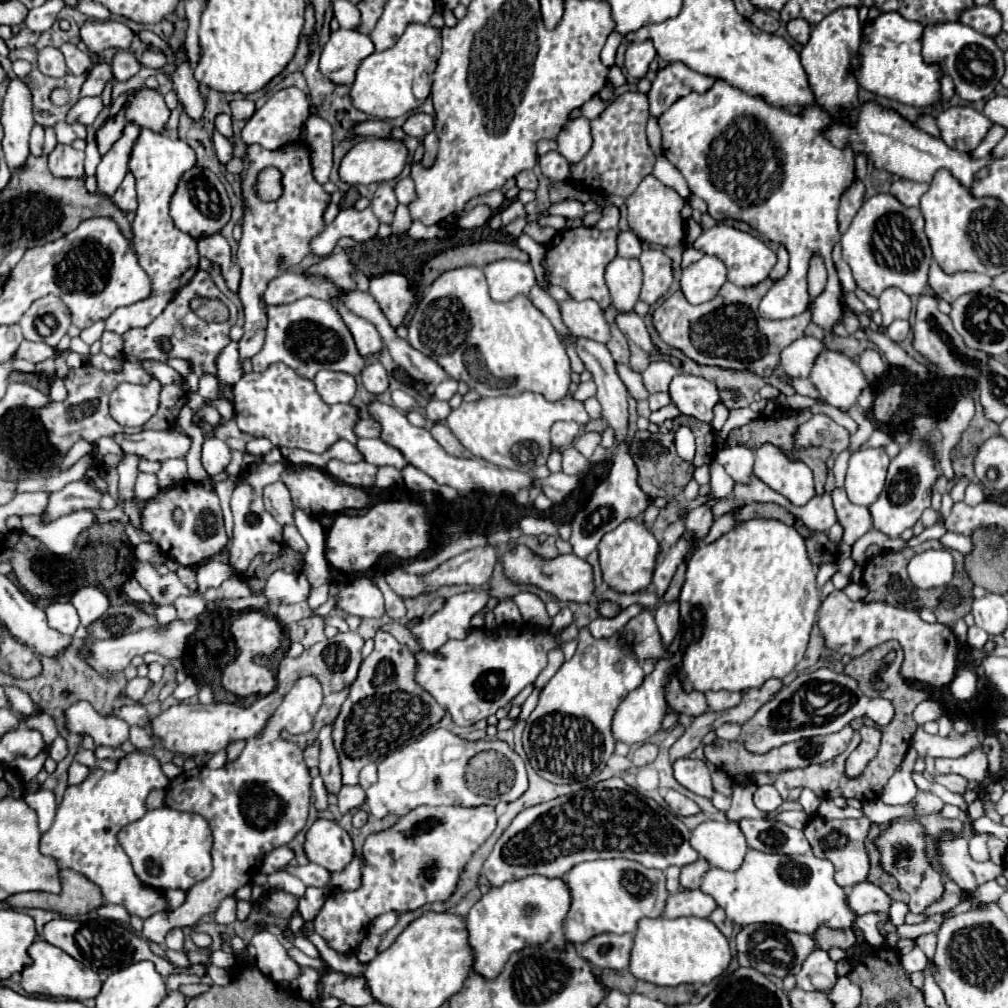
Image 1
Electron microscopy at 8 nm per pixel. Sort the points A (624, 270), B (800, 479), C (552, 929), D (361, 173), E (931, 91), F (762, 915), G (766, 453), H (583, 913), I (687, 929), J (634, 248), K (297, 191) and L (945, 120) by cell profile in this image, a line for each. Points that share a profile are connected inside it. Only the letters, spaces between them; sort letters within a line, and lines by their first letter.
A
B G
C
D
E
F
H
I
J
K
L

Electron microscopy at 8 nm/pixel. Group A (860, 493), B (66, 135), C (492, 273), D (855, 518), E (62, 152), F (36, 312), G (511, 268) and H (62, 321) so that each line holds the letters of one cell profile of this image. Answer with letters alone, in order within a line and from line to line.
A
B
C G
D
E
F H

